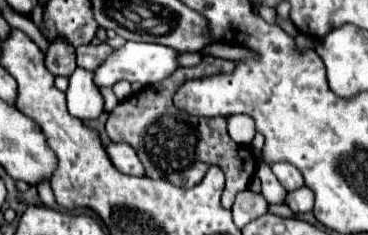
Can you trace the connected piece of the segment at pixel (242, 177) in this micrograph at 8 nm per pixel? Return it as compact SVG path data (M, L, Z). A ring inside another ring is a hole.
M206 55L206 59L198 67L182 67L174 71L170 79L162 83L144 87L138 93L132 93L124 101L120 101L106 121L106 133L112 141L128 143L136 149L138 157L146 167L146 177L150 179L166 179L176 187L190 189L198 185L206 171L212 165L218 165L226 175L226 187L222 193L222 207L230 209L236 193L244 191L256 173L258 159L246 145L238 145L228 135L228 119L226 117L190 117L184 111L178 111L172 103L172 95L180 85L192 79L216 75L216 73L232 73L236 63L230 59L220 59Z

